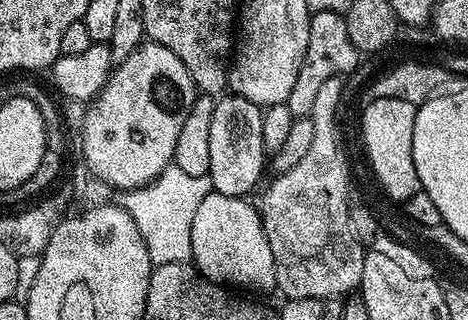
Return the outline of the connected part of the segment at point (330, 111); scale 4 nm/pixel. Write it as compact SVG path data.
M336 77L321 86L312 104L312 144L304 160L277 175L260 201L268 248L272 248L274 280L277 289L282 289L290 300L338 298L362 285L366 250L349 220L350 162L338 135L342 82L341 77Z

